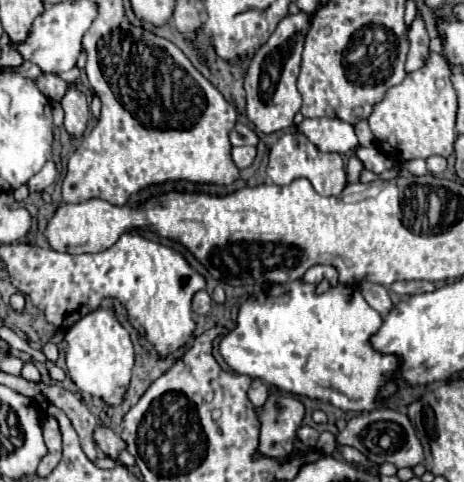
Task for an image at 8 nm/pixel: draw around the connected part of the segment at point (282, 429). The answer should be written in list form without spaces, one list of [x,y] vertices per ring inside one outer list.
[[[276,389],[270,391],[270,397],[260,415],[260,445],[258,455],[284,459],[292,453],[294,435],[304,417],[304,405],[292,397],[284,397]]]

